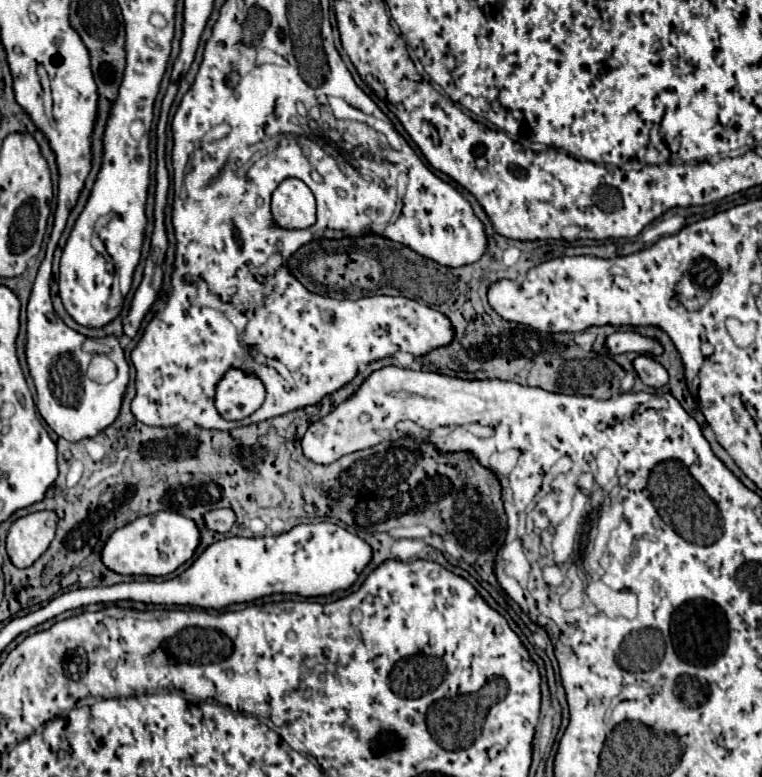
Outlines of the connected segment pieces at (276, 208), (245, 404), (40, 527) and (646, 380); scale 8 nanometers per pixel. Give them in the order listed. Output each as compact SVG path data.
M285 178L273 192L271 212L281 228L309 228L315 224L315 196L299 178Z
M231 370L219 382L215 406L225 420L241 420L251 416L265 400L265 388L259 378L243 370Z
M33 512L11 524L7 534L7 554L17 568L31 566L49 548L57 520L55 512Z
M639 356L633 364L635 364L635 370L637 370L643 384L658 389L669 382L667 370L657 360L653 360L651 356Z

